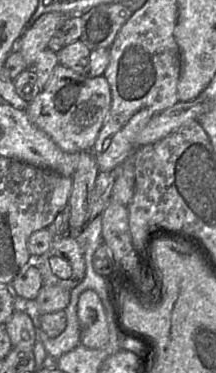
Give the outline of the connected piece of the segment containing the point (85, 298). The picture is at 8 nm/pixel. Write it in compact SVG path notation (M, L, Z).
M85 290L79 297L77 316L80 324L80 344L103 348L109 339L108 319L104 305L93 290Z

